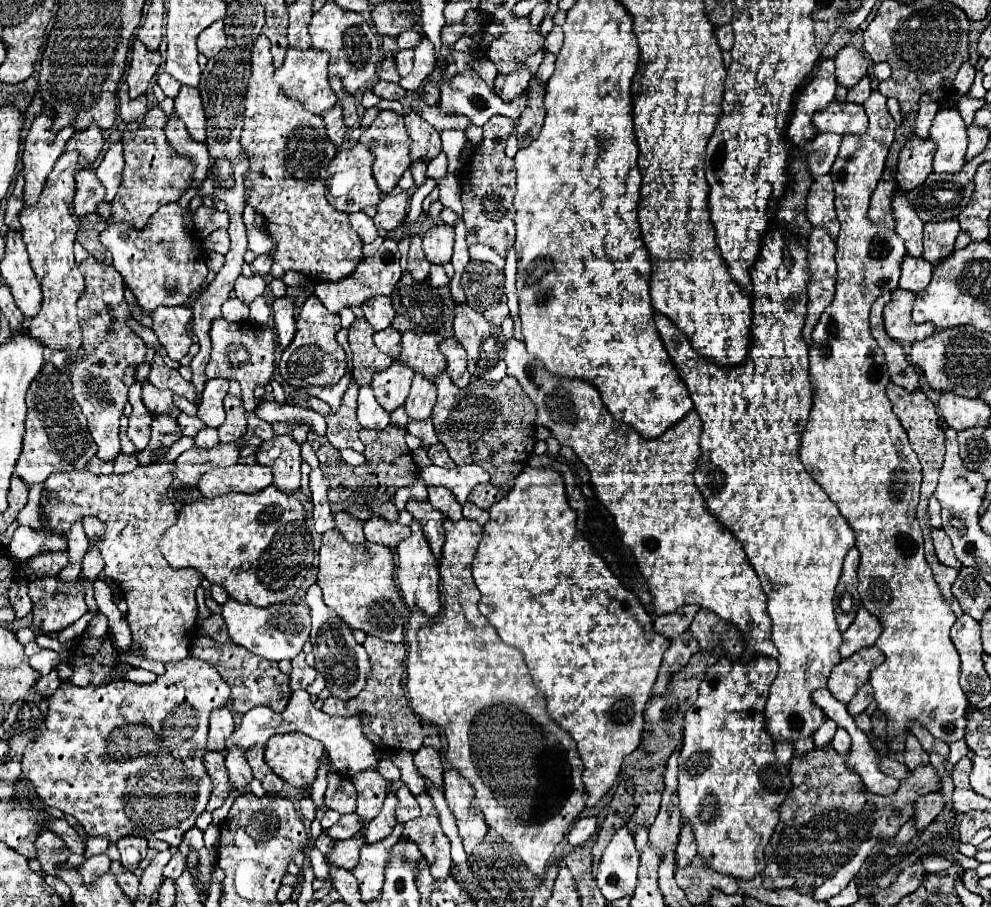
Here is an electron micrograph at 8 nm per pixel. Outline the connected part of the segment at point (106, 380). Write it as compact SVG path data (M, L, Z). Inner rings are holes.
M87 257L79 267L85 275L85 293L77 305L77 317L83 333L81 349L85 351L85 357L71 363L69 373L73 397L87 417L89 431L97 443L97 457L101 461L111 461L121 453L119 417L123 415L129 391L123 383L123 373L129 365L137 367L145 361L147 347L125 323L131 317L131 311L123 297L123 277L115 271L115 267L99 263L93 257Z

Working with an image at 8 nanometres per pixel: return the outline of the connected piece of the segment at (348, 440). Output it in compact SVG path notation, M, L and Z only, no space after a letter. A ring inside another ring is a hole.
M351 379L343 399L341 407L333 411L325 401L317 397L309 397L307 405L309 409L321 413L327 421L327 439L335 449L353 449L353 451L363 451L363 443L359 441L359 431L361 425L357 421L357 393L359 385Z

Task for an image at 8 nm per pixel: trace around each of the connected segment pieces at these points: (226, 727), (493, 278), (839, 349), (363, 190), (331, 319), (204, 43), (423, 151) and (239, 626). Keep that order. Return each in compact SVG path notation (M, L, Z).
M219 707L211 713L211 723L209 723L209 741L207 741L207 749L211 751L221 751L225 749L225 739L233 733L235 723L233 723L233 715L227 707Z
M469 263L463 279L461 279L465 297L467 297L467 305L471 309L475 309L477 313L481 313L489 323L493 325L501 325L505 317L509 317L509 309L507 309L507 301L503 305L503 295L505 295L505 275L501 269L489 269L487 263Z
M871 91L869 99L863 103L865 111L867 111L867 117L869 117L869 127L865 133L861 135L845 135L843 137L843 143L841 143L841 149L839 149L839 155L833 163L833 169L831 169L831 177L835 177L835 209L837 209L837 217L841 221L841 231L839 231L839 237L837 237L837 253L835 253L835 263L837 263L837 285L835 285L835 299L833 303L825 309L825 313L821 315L819 323L815 325L813 329L813 345L809 347L809 377L811 377L811 389L813 389L813 407L811 407L811 413L809 413L809 421L807 421L807 429L803 431L803 441L801 441L801 447L799 447L799 457L801 457L801 463L805 467L807 473L811 473L811 477L815 479L815 483L821 485L821 489L829 495L829 499L839 507L841 515L847 519L847 523L853 527L855 535L857 535L857 549L861 553L861 563L859 563L859 595L861 595L861 601L863 601L863 607L875 615L881 623L883 623L883 633L879 635L877 639L877 647L885 653L885 663L881 663L873 673L871 673L871 685L875 689L875 701L879 705L879 709L887 715L887 733L891 739L907 733L907 723L911 721L919 721L921 725L925 725L937 739L945 741L945 743L953 743L957 739L963 739L965 737L965 711L969 707L969 701L965 697L965 693L961 691L959 687L959 653L949 637L949 629L953 627L955 623L955 615L953 611L949 609L949 605L943 601L943 595L933 579L933 573L923 557L923 535L921 535L921 527L915 519L915 509L917 509L917 503L919 503L919 487L921 487L921 465L919 465L919 459L915 455L915 451L911 449L909 445L909 439L907 439L907 433L905 429L901 427L899 419L895 417L895 413L891 411L891 401L887 399L885 395L885 387L889 383L889 371L887 371L887 365L885 365L885 353L883 349L877 345L877 341L873 339L871 335L871 329L869 329L869 309L873 305L873 301L891 291L891 289L897 289L897 281L899 281L899 273L901 273L901 261L905 257L905 245L903 245L903 239L889 227L885 225L877 225L873 221L869 221L867 217L867 209L869 209L869 199L873 195L873 189L877 187L877 183L881 181L881 175L883 175L883 169L885 169L885 159L887 159L887 153L889 153L889 147L895 139L895 121L887 109L887 97L879 91Z
M357 143L353 149L343 149L335 155L335 159L329 165L329 177L327 177L327 201L333 203L343 213L355 213L363 211L369 205L377 205L381 201L381 191L377 189L377 181L371 173L373 165L373 153L365 149L365 145Z
M311 295L303 307L301 313L297 315L297 333L289 347L283 351L281 361L279 361L279 373L285 383L291 387L331 387L339 383L339 379L347 371L347 361L345 361L345 351L343 347L335 341L337 331L341 329L339 325L339 315L333 315L325 309L325 305Z
M223 19L215 21L211 27L207 27L197 39L199 53L203 53L207 59L215 57L225 45L227 45L227 39L225 39L225 33L223 33Z
M415 111L405 115L405 125L411 137L411 159L433 159L441 153L441 139L439 133Z
M227 599L221 615L229 627L229 635L233 643L271 661L283 661L283 659L297 657L303 651L303 645L309 641L309 633L311 633L309 607L295 605L295 603L255 607L249 603L237 603L235 599Z

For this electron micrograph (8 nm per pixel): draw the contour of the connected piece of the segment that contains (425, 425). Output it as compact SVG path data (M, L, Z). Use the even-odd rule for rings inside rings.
M409 419L407 431L409 431L411 435L417 435L417 437L423 441L423 447L425 447L425 449L437 443L437 435L435 435L435 429L433 429L431 419L429 419L429 421L413 421L413 419Z

